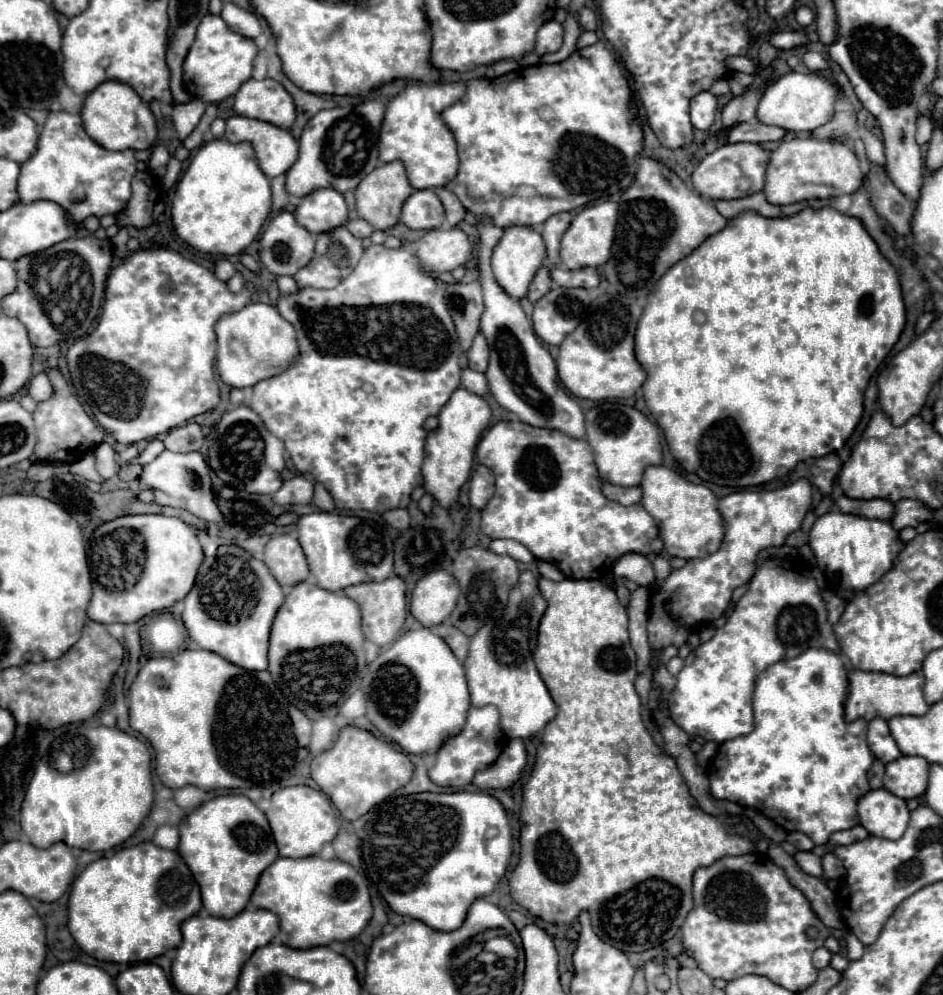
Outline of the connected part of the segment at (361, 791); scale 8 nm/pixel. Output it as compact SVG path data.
M357 726L341 728L333 748L311 760L311 778L333 800L345 820L357 820L373 806L385 802L395 790L409 784L413 772L415 764L409 760L409 754Z

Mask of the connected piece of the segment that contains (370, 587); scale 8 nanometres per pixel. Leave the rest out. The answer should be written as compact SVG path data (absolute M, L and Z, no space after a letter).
M391 576L383 582L363 582L357 586L349 586L343 590L349 598L353 598L363 614L363 634L377 646L387 646L397 638L405 624L407 616L407 600L405 600L405 582L399 576Z

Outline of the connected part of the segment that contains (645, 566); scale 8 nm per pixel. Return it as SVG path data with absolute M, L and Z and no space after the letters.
M633 552L621 556L615 562L613 572L617 572L617 576L627 576L627 580L637 582L639 586L651 586L655 582L655 574L653 574L651 562L645 556L633 554Z

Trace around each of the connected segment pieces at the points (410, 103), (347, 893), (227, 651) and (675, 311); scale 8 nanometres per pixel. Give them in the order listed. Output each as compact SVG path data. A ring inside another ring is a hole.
M413 82L405 86L385 110L385 122L381 126L379 142L379 160L393 162L401 160L407 168L407 176L413 188L437 188L451 182L457 174L457 142L453 132L441 120L441 112L457 102L467 90L465 82L447 82L447 84L425 84Z
M279 856L261 874L251 896L251 904L279 916L279 938L291 948L313 948L331 944L335 940L351 940L359 936L373 914L367 878L343 860L323 860L319 856L297 860Z
M219 546L215 556L205 558L205 562L201 564L195 586L185 596L185 608L181 616L187 626L189 638L193 638L193 642L199 648L221 654L225 660L245 670L267 670L267 646L269 646L271 624L283 600L285 594L279 582L269 574L263 562L255 560L249 552L245 552L239 546Z
M809 206L785 218L765 218L749 210L729 220L721 232L709 236L697 250L671 266L651 290L635 334L635 354L647 372L647 380L643 384L645 404L663 430L671 454L687 472L697 474L705 482L731 488L765 484L769 480L775 480L779 472L781 476L785 476L801 460L821 458L845 445L861 418L863 392L879 364L895 346L903 326L905 304L901 298L897 272L881 254L879 246L863 228L859 218L841 214L829 206Z

